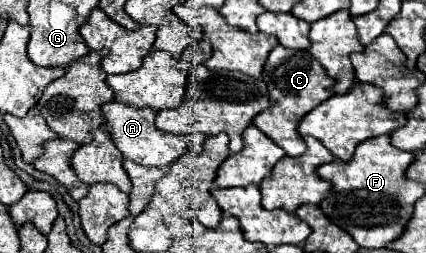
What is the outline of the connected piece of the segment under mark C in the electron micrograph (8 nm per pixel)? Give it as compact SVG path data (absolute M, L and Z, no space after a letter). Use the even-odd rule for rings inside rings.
M278 44L266 60L262 80L268 86L270 108L260 112L252 124L260 128L266 136L270 136L280 148L284 148L288 156L300 156L306 150L306 144L298 136L296 124L302 120L304 114L308 114L312 108L332 96L332 78L326 74L320 62L310 56L308 50L290 50Z

